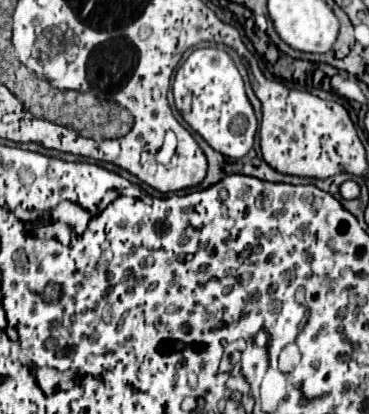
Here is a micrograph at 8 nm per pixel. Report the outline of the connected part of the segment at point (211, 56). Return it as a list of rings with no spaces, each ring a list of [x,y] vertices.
[[[220,48],[194,50],[174,76],[174,102],[182,118],[216,152],[228,158],[242,158],[254,144],[256,116],[244,92],[244,80],[232,58]]]

